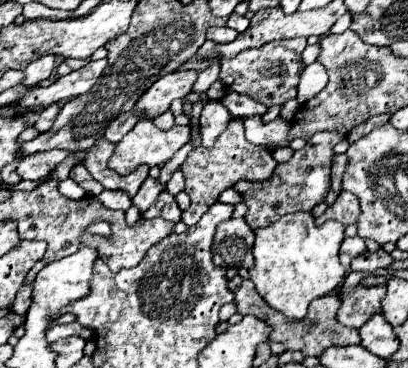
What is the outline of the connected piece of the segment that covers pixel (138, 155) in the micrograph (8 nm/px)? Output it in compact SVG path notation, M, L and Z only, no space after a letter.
M138 121L136 127L124 135L124 139L116 145L116 151L114 155L110 157L108 161L108 169L116 171L118 175L128 175L132 173L138 165L146 163L150 167L158 165L162 167L168 159L172 159L172 155L182 147L186 145L191 139L191 129L190 127L172 127L170 131L160 131L152 121Z

